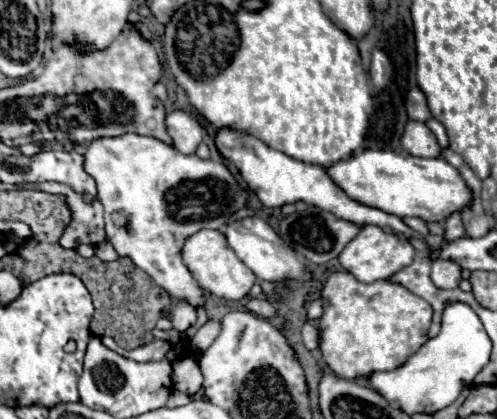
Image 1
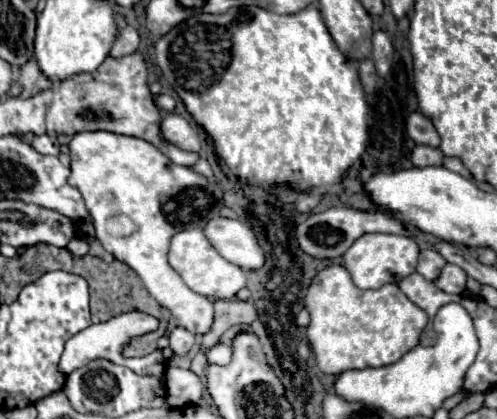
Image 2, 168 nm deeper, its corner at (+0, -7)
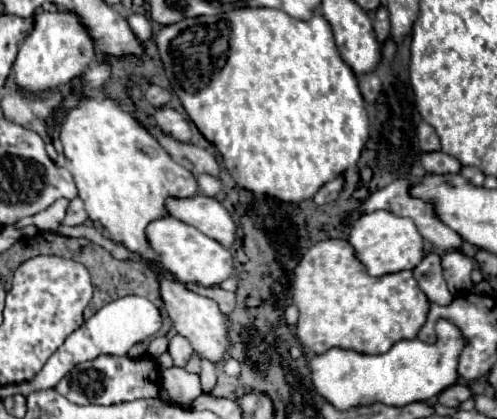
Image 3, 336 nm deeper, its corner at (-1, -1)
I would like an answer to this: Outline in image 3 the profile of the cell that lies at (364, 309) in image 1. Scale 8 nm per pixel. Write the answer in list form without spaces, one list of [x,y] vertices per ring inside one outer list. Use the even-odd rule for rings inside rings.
[[[323,239],[307,249],[291,273],[291,297],[299,309],[295,335],[299,343],[313,353],[325,353],[331,347],[343,347],[371,355],[385,353],[401,339],[415,339],[429,313],[429,299],[419,289],[411,271],[371,277],[347,239]]]

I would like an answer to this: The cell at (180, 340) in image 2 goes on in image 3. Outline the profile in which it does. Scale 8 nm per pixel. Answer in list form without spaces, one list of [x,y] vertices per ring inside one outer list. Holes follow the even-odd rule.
[[[175,335],[175,337],[169,341],[169,355],[171,355],[175,367],[185,367],[187,361],[189,361],[189,357],[193,355],[193,349],[191,349],[189,341],[185,341],[185,337]]]

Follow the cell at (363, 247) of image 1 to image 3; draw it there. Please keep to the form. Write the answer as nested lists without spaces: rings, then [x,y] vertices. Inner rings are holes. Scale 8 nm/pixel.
[[[373,211],[361,215],[351,229],[349,235],[351,245],[357,251],[361,263],[365,263],[367,273],[373,277],[381,277],[387,273],[397,273],[403,269],[415,269],[423,259],[423,237],[419,235],[413,221],[405,217],[397,217],[389,211]]]

